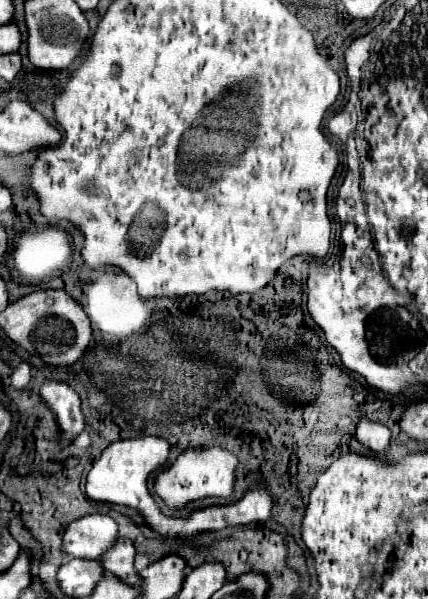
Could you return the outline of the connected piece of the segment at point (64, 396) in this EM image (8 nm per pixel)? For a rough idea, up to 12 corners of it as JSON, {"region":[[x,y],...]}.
{"region":[[46,381],[40,397],[56,413],[62,447],[84,431],[80,395]]}

